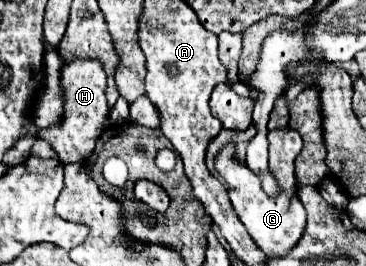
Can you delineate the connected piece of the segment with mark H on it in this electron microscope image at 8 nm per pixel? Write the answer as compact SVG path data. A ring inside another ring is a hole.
M74 59L70 63L62 63L60 67L60 83L64 91L64 113L62 119L42 131L38 131L38 139L50 143L52 151L58 159L66 163L80 163L90 157L94 151L96 139L102 135L108 123L108 101L106 101L106 71L98 59Z

